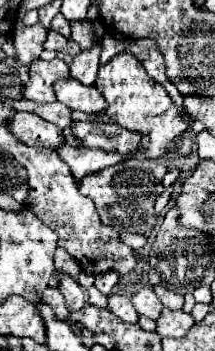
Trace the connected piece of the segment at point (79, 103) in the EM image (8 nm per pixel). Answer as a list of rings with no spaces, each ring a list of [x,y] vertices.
[[[72,77],[56,81],[54,91],[56,91],[56,99],[70,109],[78,109],[84,113],[100,113],[106,107],[104,97],[94,85],[92,87],[82,85]]]

